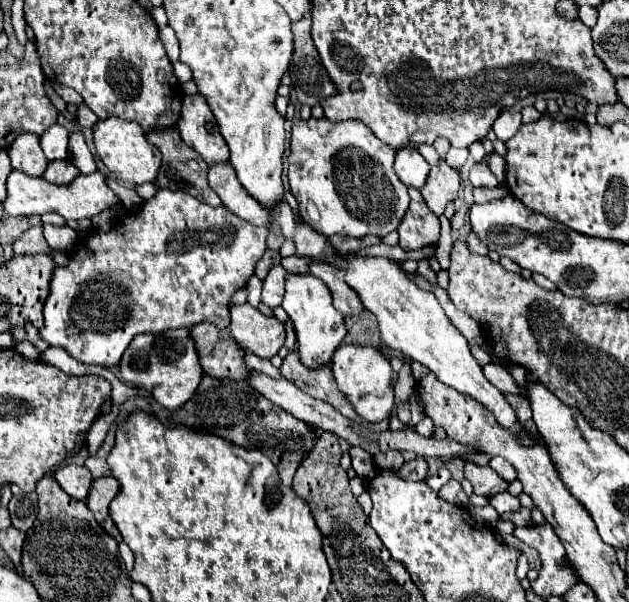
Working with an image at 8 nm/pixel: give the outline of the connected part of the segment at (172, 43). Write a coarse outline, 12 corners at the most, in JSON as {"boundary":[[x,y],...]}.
{"boundary":[[171,27],[159,31],[167,57],[179,59],[179,41]]}

